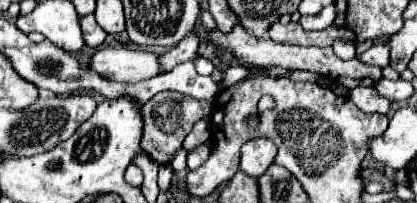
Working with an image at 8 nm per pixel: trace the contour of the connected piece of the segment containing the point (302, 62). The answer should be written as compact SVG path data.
M241 25L233 27L233 31L223 33L219 29L215 31L207 31L207 41L217 49L227 49L233 51L241 63L245 65L255 65L255 67L289 67L289 69L307 69L307 71L315 71L323 77L331 77L333 81L339 81L343 87L353 89L357 85L375 85L381 79L381 69L379 67L371 67L361 63L359 59L351 59L351 61L343 61L339 59L331 47L299 47L299 45L281 45L275 43L271 39L259 39L255 35L249 35Z

